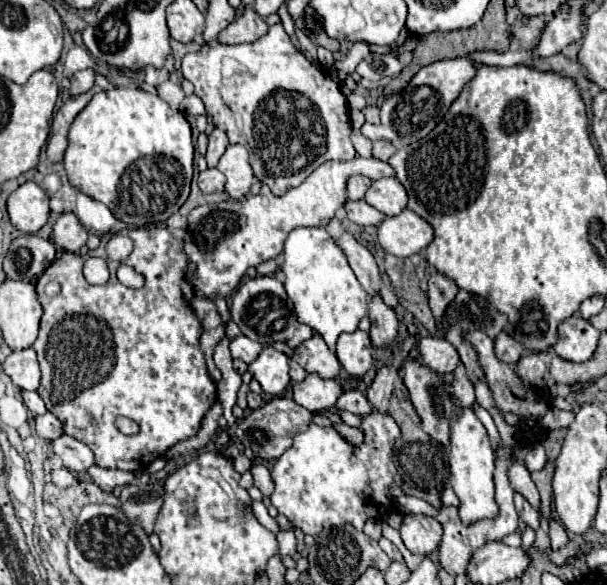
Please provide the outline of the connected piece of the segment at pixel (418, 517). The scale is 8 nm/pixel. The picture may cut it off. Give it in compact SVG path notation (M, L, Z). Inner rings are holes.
M404 514L400 534L408 550L418 556L426 556L438 548L438 542L442 538L442 526L436 518L426 514Z

